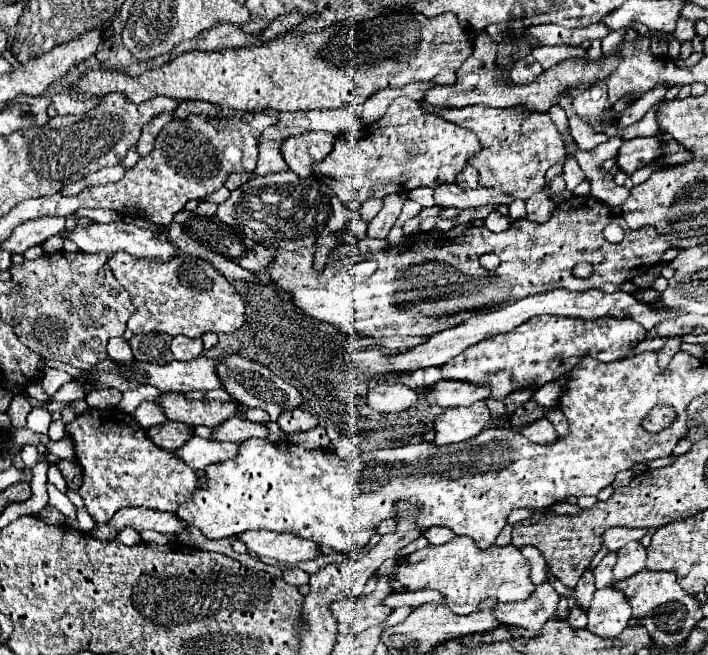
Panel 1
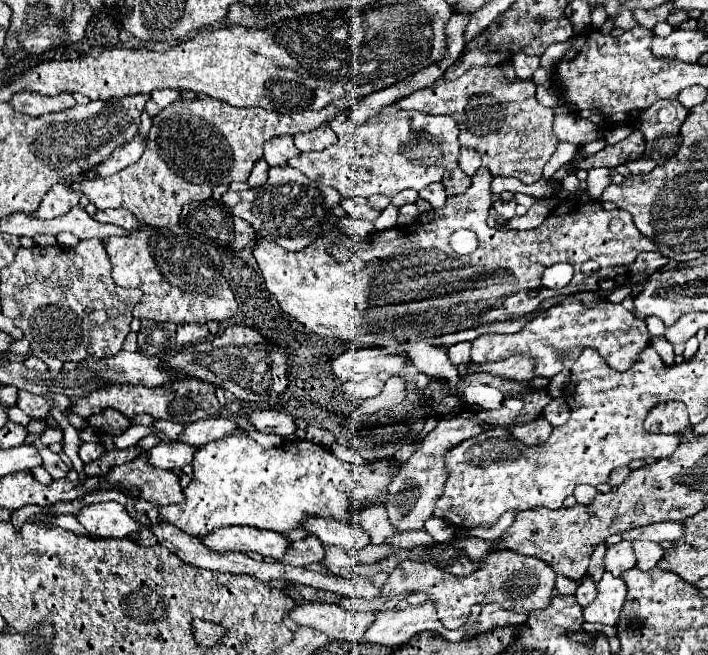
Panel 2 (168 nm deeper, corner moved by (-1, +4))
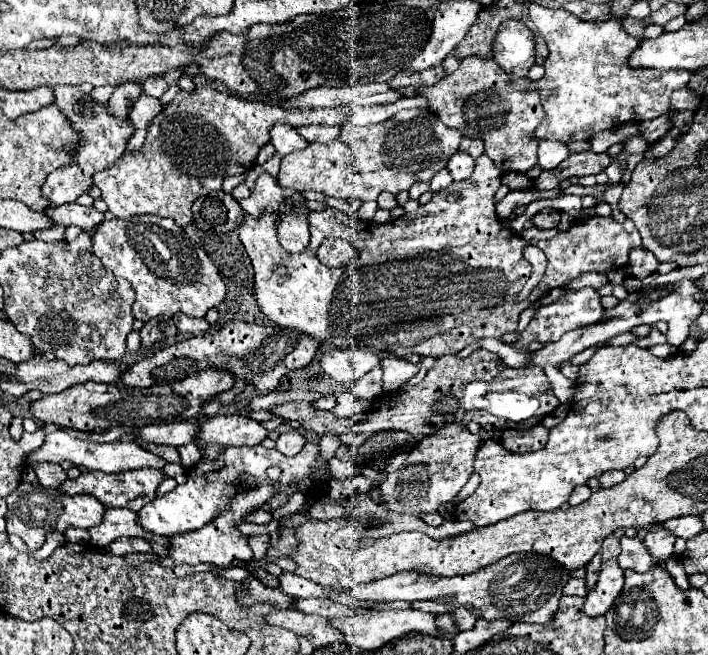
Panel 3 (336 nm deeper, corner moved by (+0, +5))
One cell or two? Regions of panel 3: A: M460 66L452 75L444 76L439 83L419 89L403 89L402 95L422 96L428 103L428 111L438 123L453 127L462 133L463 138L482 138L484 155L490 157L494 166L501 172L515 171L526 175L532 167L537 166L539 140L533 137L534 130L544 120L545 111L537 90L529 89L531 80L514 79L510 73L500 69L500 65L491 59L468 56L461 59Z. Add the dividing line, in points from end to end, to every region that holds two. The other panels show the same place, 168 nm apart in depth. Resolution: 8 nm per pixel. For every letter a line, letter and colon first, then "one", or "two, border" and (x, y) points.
A: one

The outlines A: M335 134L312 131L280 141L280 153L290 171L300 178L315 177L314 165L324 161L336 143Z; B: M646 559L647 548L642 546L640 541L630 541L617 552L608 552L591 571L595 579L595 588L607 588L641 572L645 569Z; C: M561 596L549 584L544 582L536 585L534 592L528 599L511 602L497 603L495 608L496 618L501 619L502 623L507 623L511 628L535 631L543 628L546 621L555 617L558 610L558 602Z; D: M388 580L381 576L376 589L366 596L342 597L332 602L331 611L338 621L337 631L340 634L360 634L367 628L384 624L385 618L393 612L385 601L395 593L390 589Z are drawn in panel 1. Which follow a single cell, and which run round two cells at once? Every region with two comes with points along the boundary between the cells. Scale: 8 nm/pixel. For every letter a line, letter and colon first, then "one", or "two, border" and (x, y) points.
A: one
B: two, border (617, 552), (616, 561), (611, 569), (613, 582)
C: one
D: one

